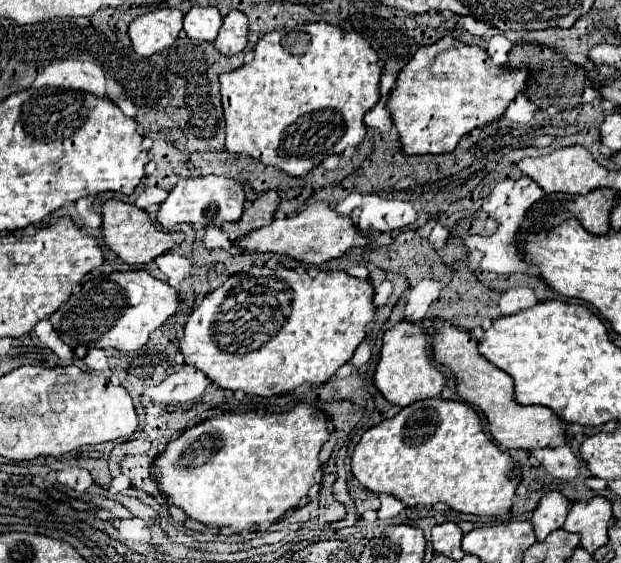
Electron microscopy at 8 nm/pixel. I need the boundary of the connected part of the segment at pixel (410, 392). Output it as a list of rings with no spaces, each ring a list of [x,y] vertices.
[[[401,320],[391,330],[385,332],[381,358],[375,368],[373,384],[387,402],[405,408],[417,400],[437,398],[441,394],[441,390],[445,386],[445,376],[431,364],[425,344],[427,344],[427,340],[425,340],[423,328],[413,322]]]

